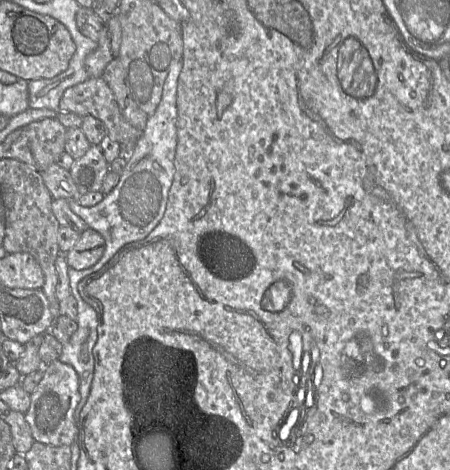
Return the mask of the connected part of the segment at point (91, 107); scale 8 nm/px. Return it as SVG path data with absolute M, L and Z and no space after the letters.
M102 76L88 78L67 88L60 100L59 109L81 117L91 115L102 121L110 139L120 144L122 154L123 147L134 149L143 133L125 120L112 90Z

